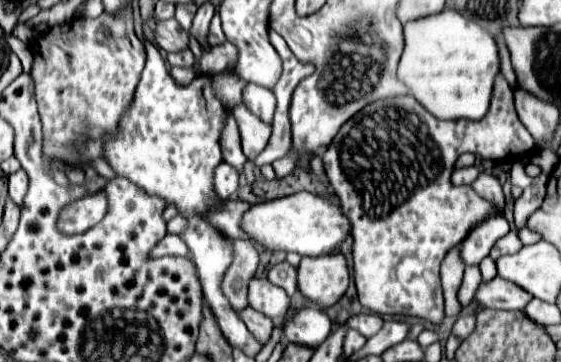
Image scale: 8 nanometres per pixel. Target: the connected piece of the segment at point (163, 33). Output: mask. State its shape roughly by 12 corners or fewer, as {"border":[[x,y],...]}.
{"border":[[176,19],[158,21],[156,45],[164,51],[188,47],[188,33]]}

